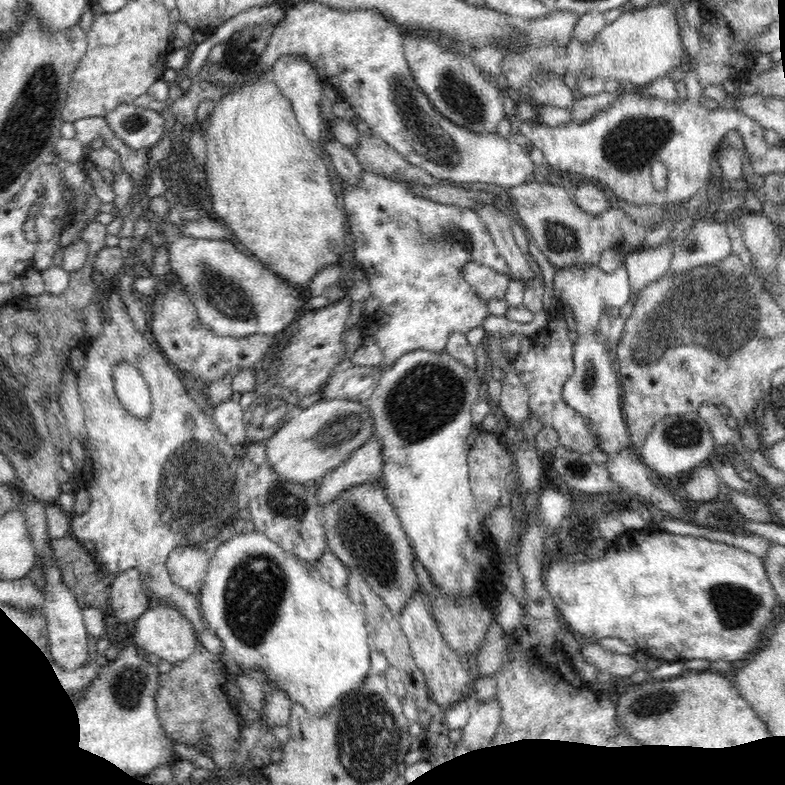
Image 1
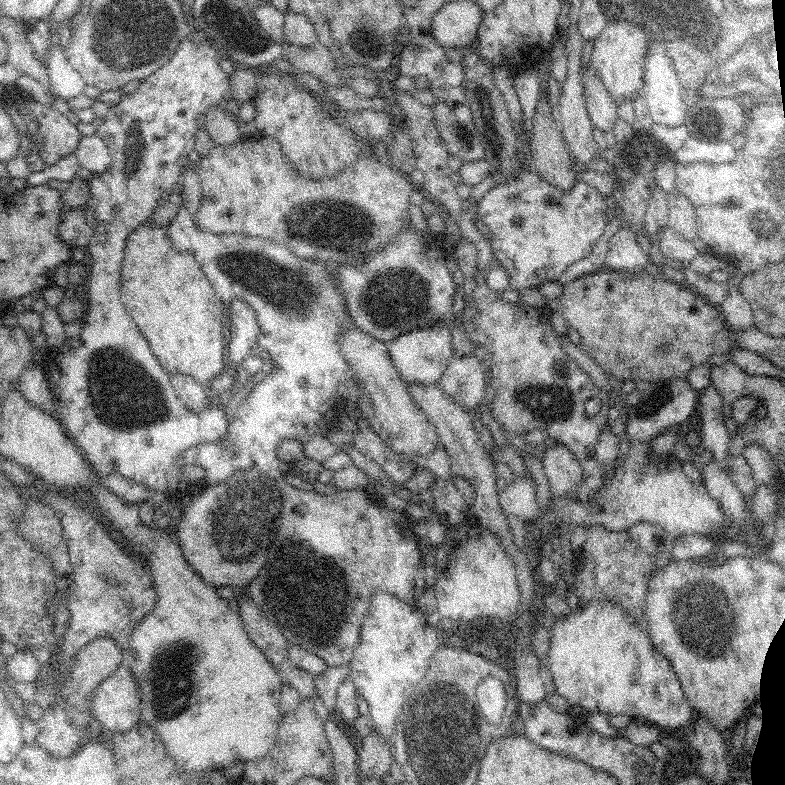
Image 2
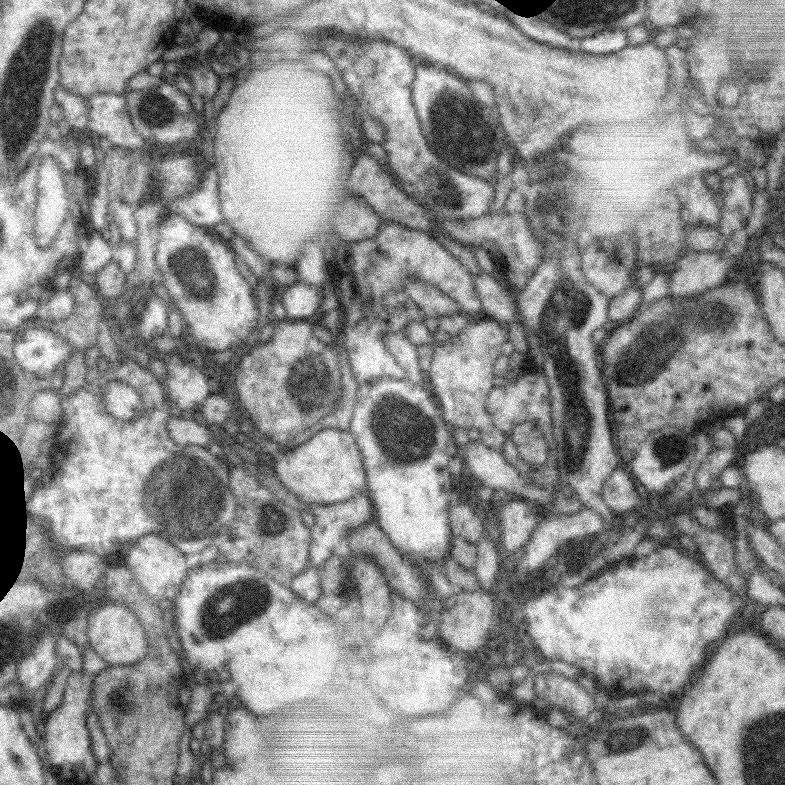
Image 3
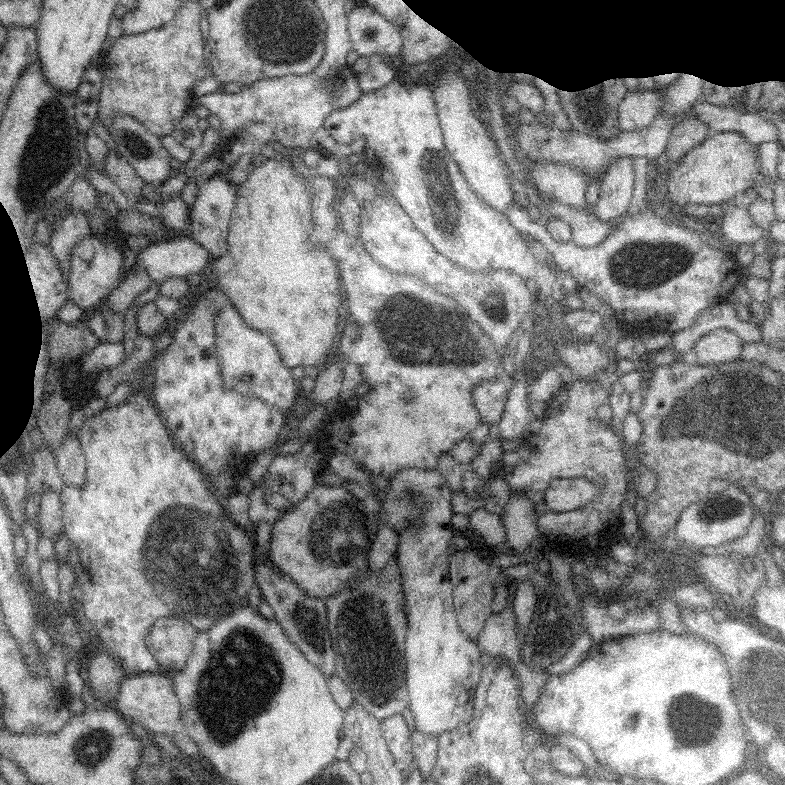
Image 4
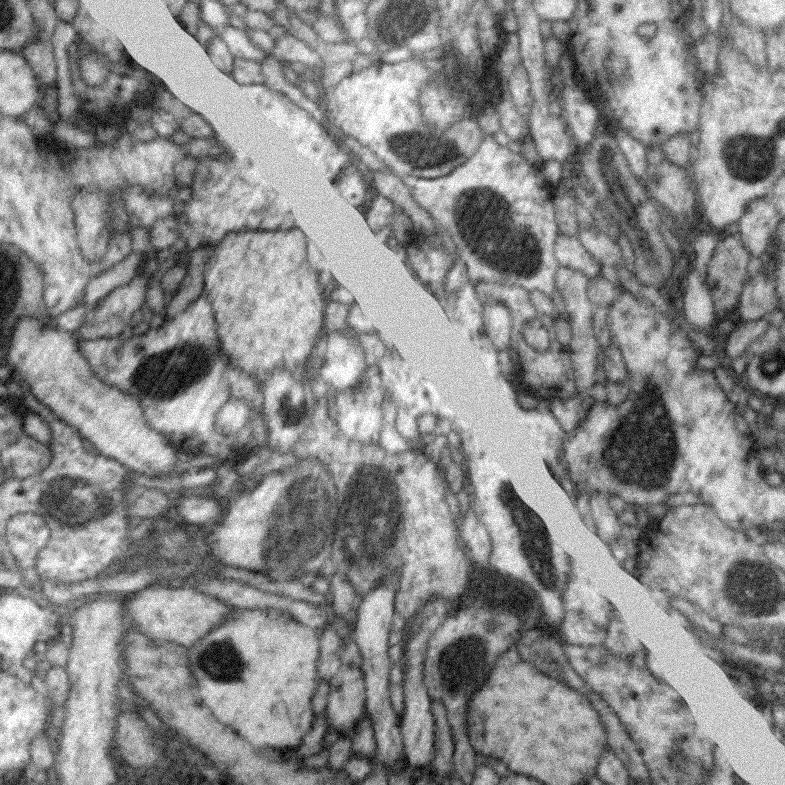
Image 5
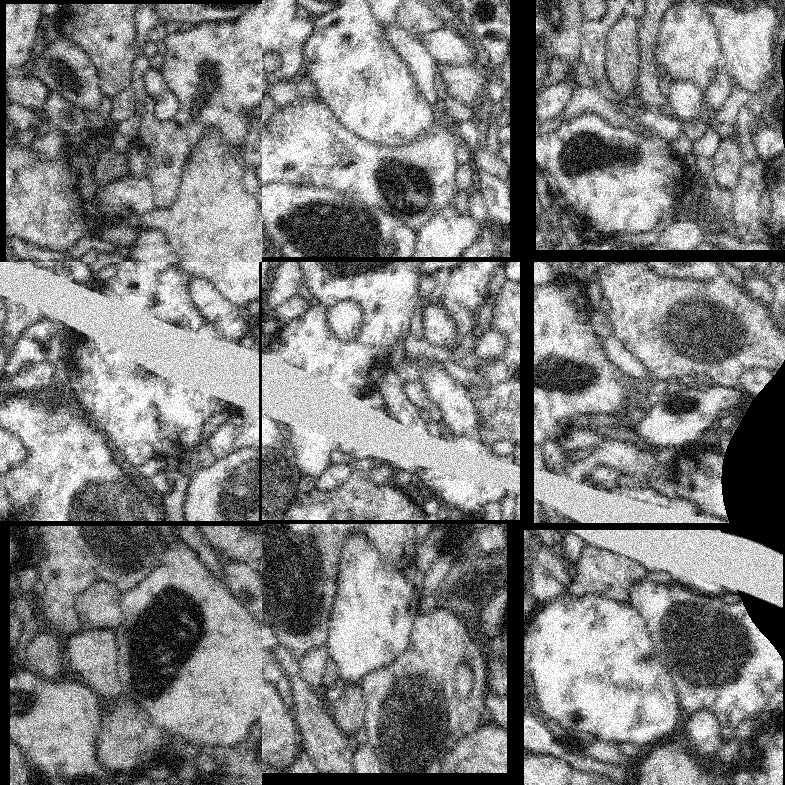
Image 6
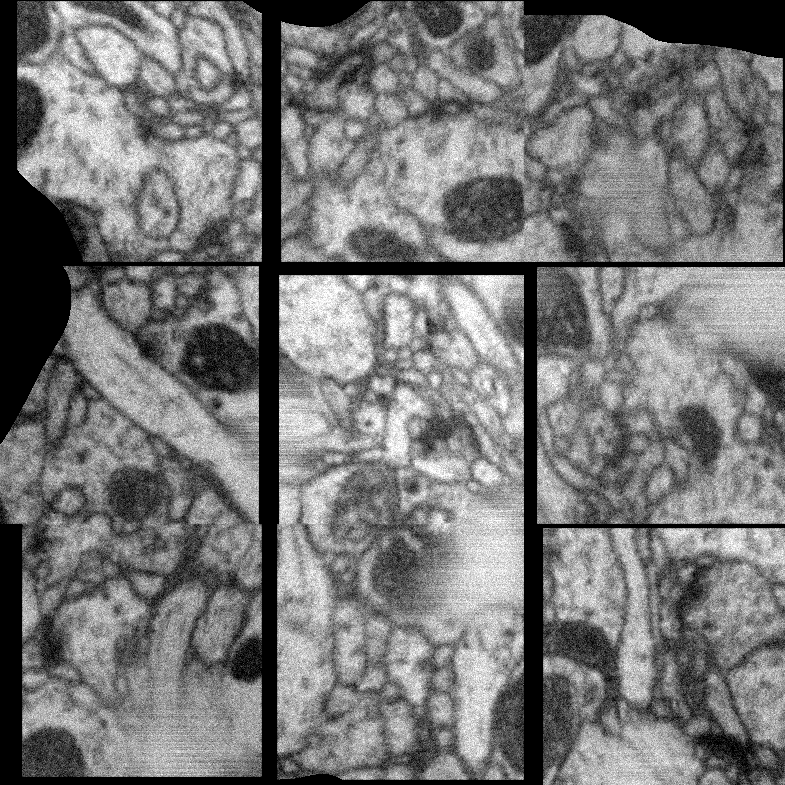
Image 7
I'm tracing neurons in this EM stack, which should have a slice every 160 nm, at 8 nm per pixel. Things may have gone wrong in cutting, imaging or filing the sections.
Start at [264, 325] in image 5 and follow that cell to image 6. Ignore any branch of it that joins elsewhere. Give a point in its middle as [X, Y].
[227, 240]

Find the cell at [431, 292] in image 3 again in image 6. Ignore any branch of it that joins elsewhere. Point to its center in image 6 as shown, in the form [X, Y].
[437, 326]

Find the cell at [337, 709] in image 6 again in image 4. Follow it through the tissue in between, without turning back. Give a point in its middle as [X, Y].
[424, 750]

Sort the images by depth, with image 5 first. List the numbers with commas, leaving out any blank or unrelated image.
5, 7, 2, 6, 4, 1, 3

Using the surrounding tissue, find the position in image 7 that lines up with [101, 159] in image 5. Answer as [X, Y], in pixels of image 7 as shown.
[188, 150]

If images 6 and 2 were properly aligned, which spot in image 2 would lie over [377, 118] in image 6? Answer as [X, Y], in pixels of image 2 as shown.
[318, 176]

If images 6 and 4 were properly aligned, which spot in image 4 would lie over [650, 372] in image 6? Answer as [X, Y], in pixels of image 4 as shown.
[699, 459]

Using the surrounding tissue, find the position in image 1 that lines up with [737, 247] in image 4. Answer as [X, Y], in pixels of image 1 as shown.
[713, 114]

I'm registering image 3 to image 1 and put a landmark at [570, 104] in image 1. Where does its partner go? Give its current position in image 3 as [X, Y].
[570, 128]

